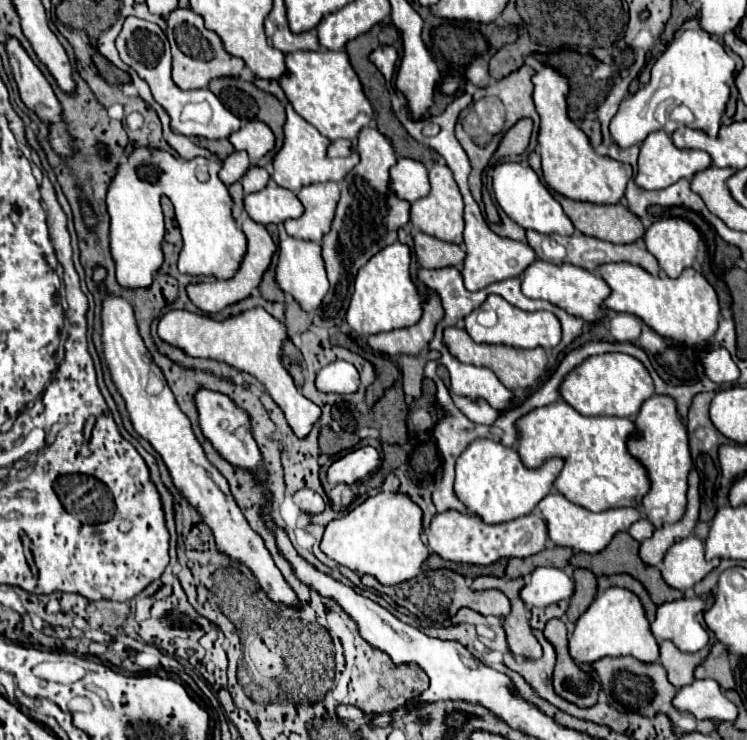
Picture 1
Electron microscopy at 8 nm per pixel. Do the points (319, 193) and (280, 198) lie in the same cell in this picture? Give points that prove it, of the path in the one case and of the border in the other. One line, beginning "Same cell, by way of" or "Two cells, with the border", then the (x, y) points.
Two cells, with the border (281, 227), (286, 220), (301, 218), (304, 213), (304, 205), (298, 200), (297, 193)

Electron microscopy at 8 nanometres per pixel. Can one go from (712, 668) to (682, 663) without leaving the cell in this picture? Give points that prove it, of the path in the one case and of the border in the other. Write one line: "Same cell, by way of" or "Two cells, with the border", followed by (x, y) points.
Two cells, with the border (695, 679), (695, 669), (707, 660), (709, 653)

